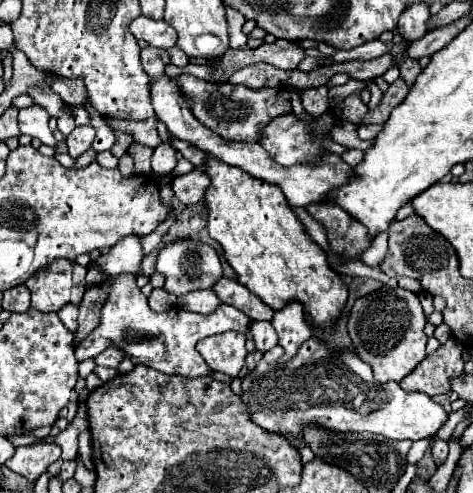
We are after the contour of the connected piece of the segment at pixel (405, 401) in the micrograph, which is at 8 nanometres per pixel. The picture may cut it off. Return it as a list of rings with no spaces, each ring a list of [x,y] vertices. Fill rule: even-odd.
[[[318,339],[306,341],[298,353],[290,359],[290,363],[280,365],[280,369],[276,369],[276,359],[280,357],[280,347],[274,347],[272,351],[264,353],[264,357],[260,359],[258,367],[254,369],[252,375],[248,375],[242,381],[242,401],[246,403],[248,411],[252,413],[254,423],[258,423],[262,429],[278,433],[282,437],[286,437],[290,443],[294,439],[302,439],[302,425],[320,425],[332,431],[368,431],[368,433],[380,433],[388,439],[410,439],[410,441],[418,441],[418,439],[428,439],[434,437],[438,433],[438,429],[448,421],[448,413],[444,411],[442,405],[434,403],[428,395],[424,393],[406,393],[396,381],[390,381],[384,385],[374,383],[372,377],[372,369],[362,363],[362,359],[358,359],[354,353],[344,351],[340,355],[332,355],[332,351],[322,345]]]

